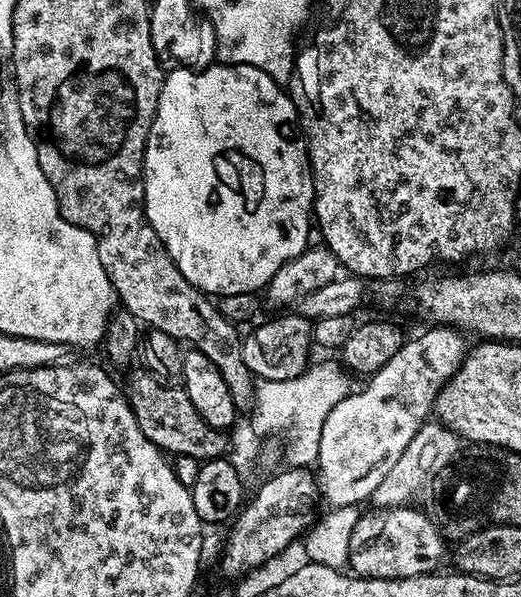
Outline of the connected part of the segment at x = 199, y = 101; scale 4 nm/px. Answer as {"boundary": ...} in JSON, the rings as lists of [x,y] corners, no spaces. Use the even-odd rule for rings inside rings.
{"boundary":[[[213,64],[204,70],[193,68],[172,68],[165,73],[160,84],[158,108],[148,129],[144,149],[144,211],[148,223],[158,232],[166,252],[174,260],[178,272],[190,280],[198,289],[209,296],[225,294],[256,294],[267,287],[268,281],[290,260],[308,249],[306,234],[314,218],[314,195],[312,192],[312,166],[308,163],[308,143],[302,133],[301,121],[297,117],[292,95],[266,72],[253,66]]]}

